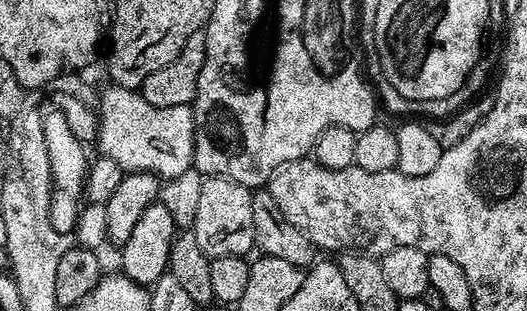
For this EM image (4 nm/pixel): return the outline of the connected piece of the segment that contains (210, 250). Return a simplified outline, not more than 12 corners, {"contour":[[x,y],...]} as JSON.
{"contour":[[208,176],[192,229],[213,258],[255,247],[251,189]]}

